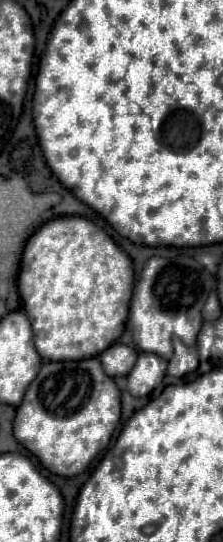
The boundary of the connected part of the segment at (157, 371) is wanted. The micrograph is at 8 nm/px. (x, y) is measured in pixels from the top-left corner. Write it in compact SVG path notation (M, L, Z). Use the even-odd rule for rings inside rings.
M140 353L138 361L128 375L128 391L134 397L150 395L166 375L166 359L154 353Z

